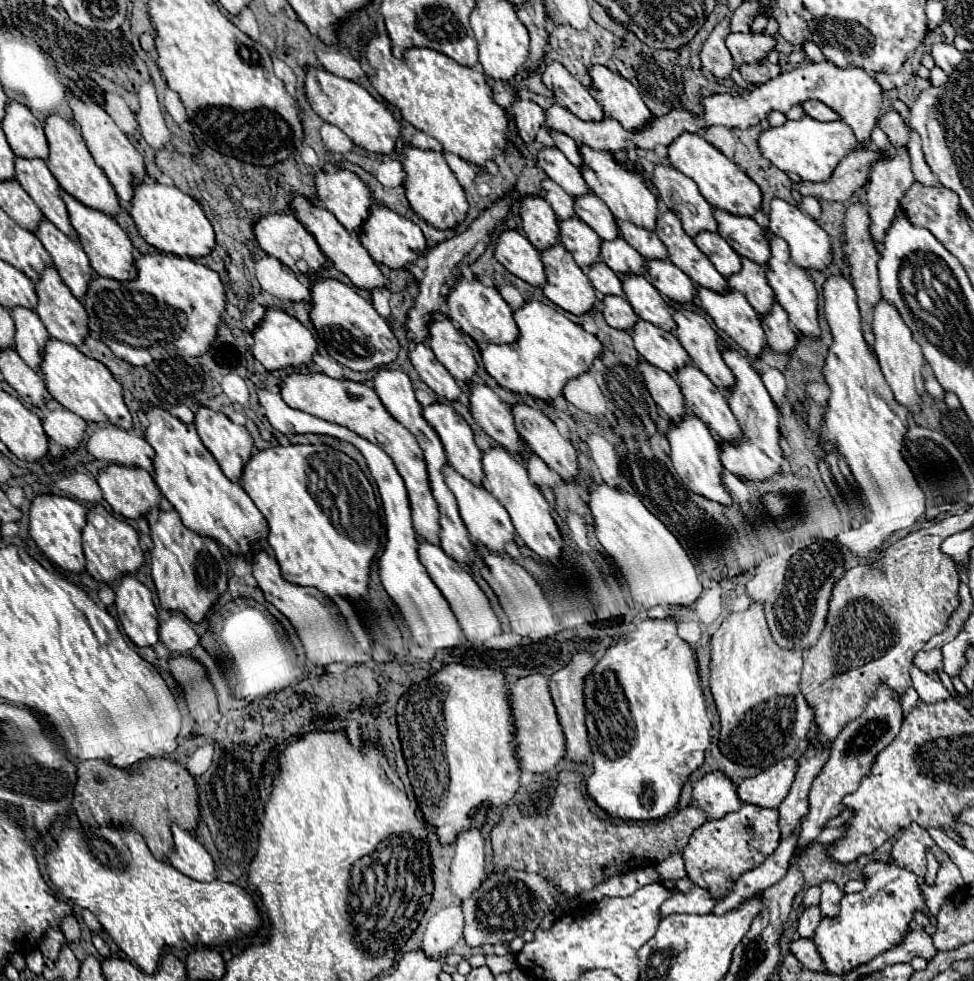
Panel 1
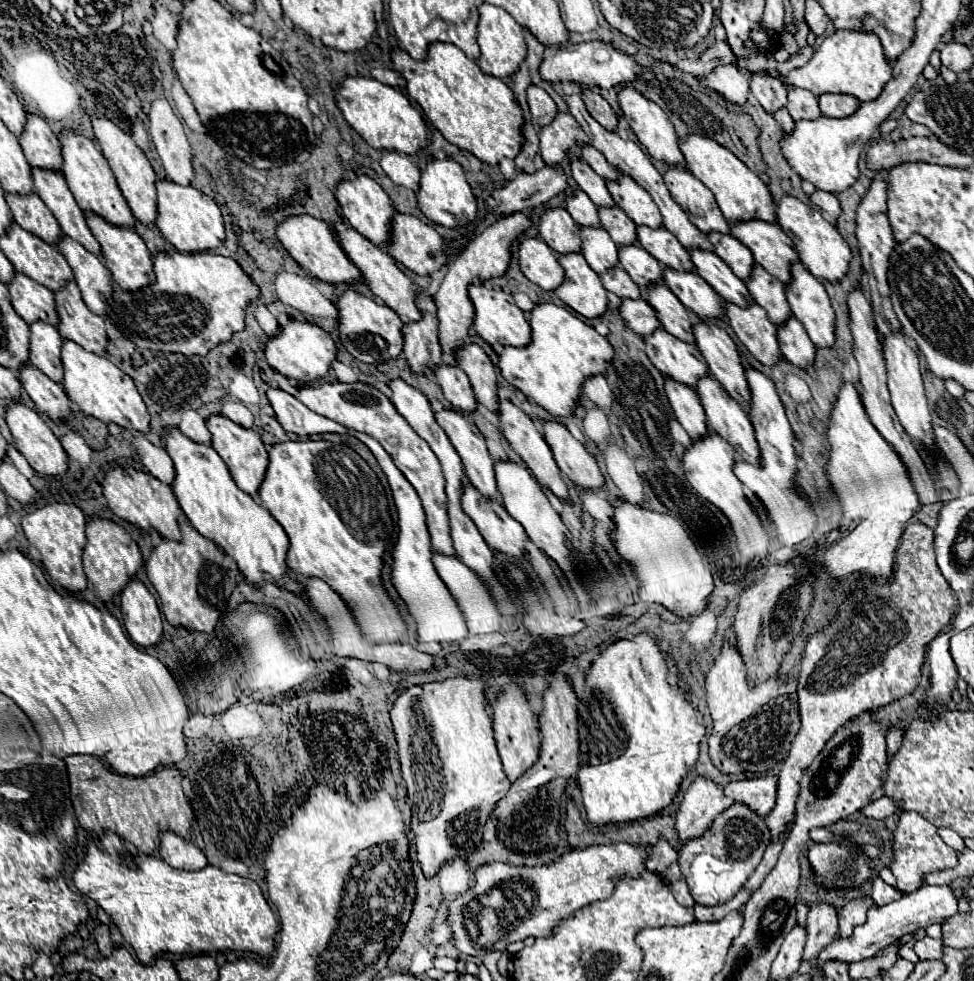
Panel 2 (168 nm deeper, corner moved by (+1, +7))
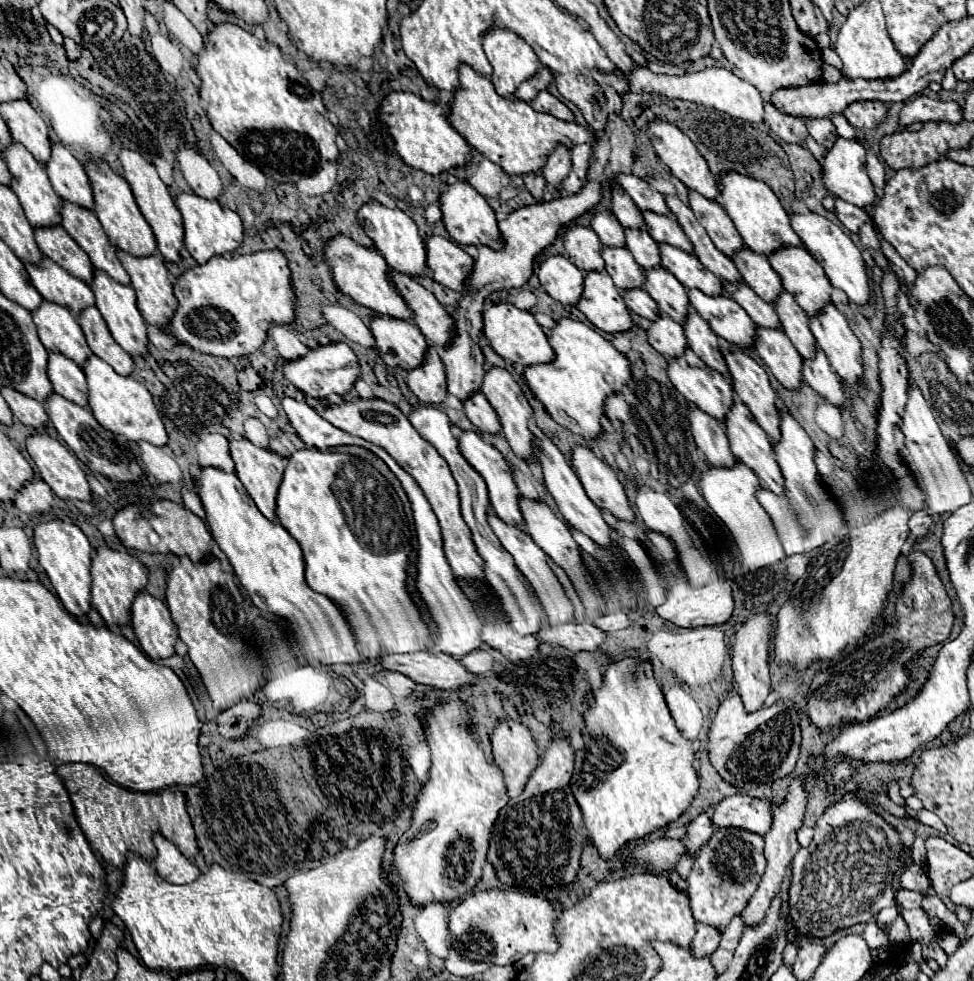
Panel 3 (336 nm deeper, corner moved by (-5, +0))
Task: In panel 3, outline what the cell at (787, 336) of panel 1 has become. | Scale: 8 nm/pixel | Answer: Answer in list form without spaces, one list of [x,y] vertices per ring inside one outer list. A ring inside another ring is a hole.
[[[821,349],[815,351],[813,359],[803,359],[803,381],[809,387],[813,387],[821,397],[825,397],[829,403],[833,403],[837,407],[845,405],[841,381],[831,371],[829,361]]]

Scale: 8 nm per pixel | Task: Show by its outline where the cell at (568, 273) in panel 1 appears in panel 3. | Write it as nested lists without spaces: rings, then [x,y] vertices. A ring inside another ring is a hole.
[[[589,271],[583,279],[583,293],[575,305],[597,329],[619,333],[631,327],[629,309],[607,273]]]

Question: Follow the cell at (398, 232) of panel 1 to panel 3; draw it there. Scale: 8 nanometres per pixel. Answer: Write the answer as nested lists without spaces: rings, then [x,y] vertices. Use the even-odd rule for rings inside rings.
[[[427,235],[425,247],[427,269],[431,271],[433,281],[461,293],[465,289],[465,279],[471,273],[473,257],[453,241],[439,235]]]

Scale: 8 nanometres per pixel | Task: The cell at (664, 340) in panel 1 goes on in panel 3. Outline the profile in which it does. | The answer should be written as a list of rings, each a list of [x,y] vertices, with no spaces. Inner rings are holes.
[[[685,349],[685,353],[679,357],[669,357],[667,359],[667,373],[669,373],[669,381],[675,385],[675,389],[687,401],[697,405],[699,409],[703,409],[711,417],[723,421],[725,413],[729,411],[729,407],[733,403],[733,389],[731,389],[731,383],[727,377],[723,377],[715,369],[709,369],[691,349]]]

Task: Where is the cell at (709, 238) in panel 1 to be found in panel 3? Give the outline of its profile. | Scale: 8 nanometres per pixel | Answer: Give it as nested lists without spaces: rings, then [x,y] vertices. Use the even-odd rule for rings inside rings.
[[[749,247],[739,249],[731,261],[735,263],[737,271],[741,273],[743,281],[767,303],[773,303],[777,295],[783,291],[779,275],[773,271],[765,255],[751,251]]]

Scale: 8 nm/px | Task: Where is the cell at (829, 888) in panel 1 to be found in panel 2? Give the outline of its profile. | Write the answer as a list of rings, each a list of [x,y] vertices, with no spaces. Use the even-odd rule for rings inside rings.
[[[813,904],[807,916],[805,930],[807,944],[803,950],[803,960],[813,962],[819,956],[819,950],[823,950],[823,946],[827,946],[831,938],[835,938],[835,934],[839,932],[835,908],[829,904]]]

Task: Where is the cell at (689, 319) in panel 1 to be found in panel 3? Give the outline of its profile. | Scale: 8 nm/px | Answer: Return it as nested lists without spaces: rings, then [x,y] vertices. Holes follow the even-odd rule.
[[[731,347],[723,351],[723,359],[731,377],[731,387],[739,399],[753,413],[761,429],[771,437],[773,443],[779,441],[779,415],[777,415],[777,395],[769,385],[769,377],[761,365],[757,365],[747,353]]]

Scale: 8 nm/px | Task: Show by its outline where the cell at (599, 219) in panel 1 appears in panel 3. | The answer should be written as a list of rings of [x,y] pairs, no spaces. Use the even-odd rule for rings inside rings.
[[[643,227],[641,229],[625,229],[625,247],[643,269],[661,265],[657,243],[651,239],[651,235]]]

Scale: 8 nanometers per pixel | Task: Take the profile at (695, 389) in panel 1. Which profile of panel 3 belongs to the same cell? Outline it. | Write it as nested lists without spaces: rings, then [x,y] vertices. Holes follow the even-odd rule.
[[[735,401],[729,409],[729,413],[725,415],[725,433],[727,439],[731,443],[731,451],[735,455],[735,459],[739,459],[741,463],[745,463],[747,467],[751,467],[755,471],[755,475],[763,481],[763,485],[773,491],[773,493],[781,493],[783,491],[783,475],[781,469],[773,457],[773,445],[767,437],[767,433],[757,425],[757,421],[753,419],[753,415],[749,413],[749,409],[743,405],[743,401]]]

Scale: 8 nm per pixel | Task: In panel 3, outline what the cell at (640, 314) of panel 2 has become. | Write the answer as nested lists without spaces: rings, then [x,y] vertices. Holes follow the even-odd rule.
[[[659,315],[647,329],[647,341],[665,357],[677,357],[687,349],[683,327],[669,315]]]

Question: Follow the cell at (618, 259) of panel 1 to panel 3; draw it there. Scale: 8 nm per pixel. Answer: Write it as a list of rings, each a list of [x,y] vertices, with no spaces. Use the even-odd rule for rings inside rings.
[[[663,267],[645,269],[645,285],[643,289],[653,297],[659,305],[661,313],[667,313],[677,323],[683,323],[689,313],[689,299],[687,289]]]

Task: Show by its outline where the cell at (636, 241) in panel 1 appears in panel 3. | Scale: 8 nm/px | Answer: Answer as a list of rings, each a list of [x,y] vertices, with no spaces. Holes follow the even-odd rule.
[[[659,243],[659,253],[661,253],[661,265],[667,271],[671,271],[685,287],[701,289],[705,295],[723,293],[721,281],[711,271],[707,271],[693,253],[687,253],[667,243]]]

